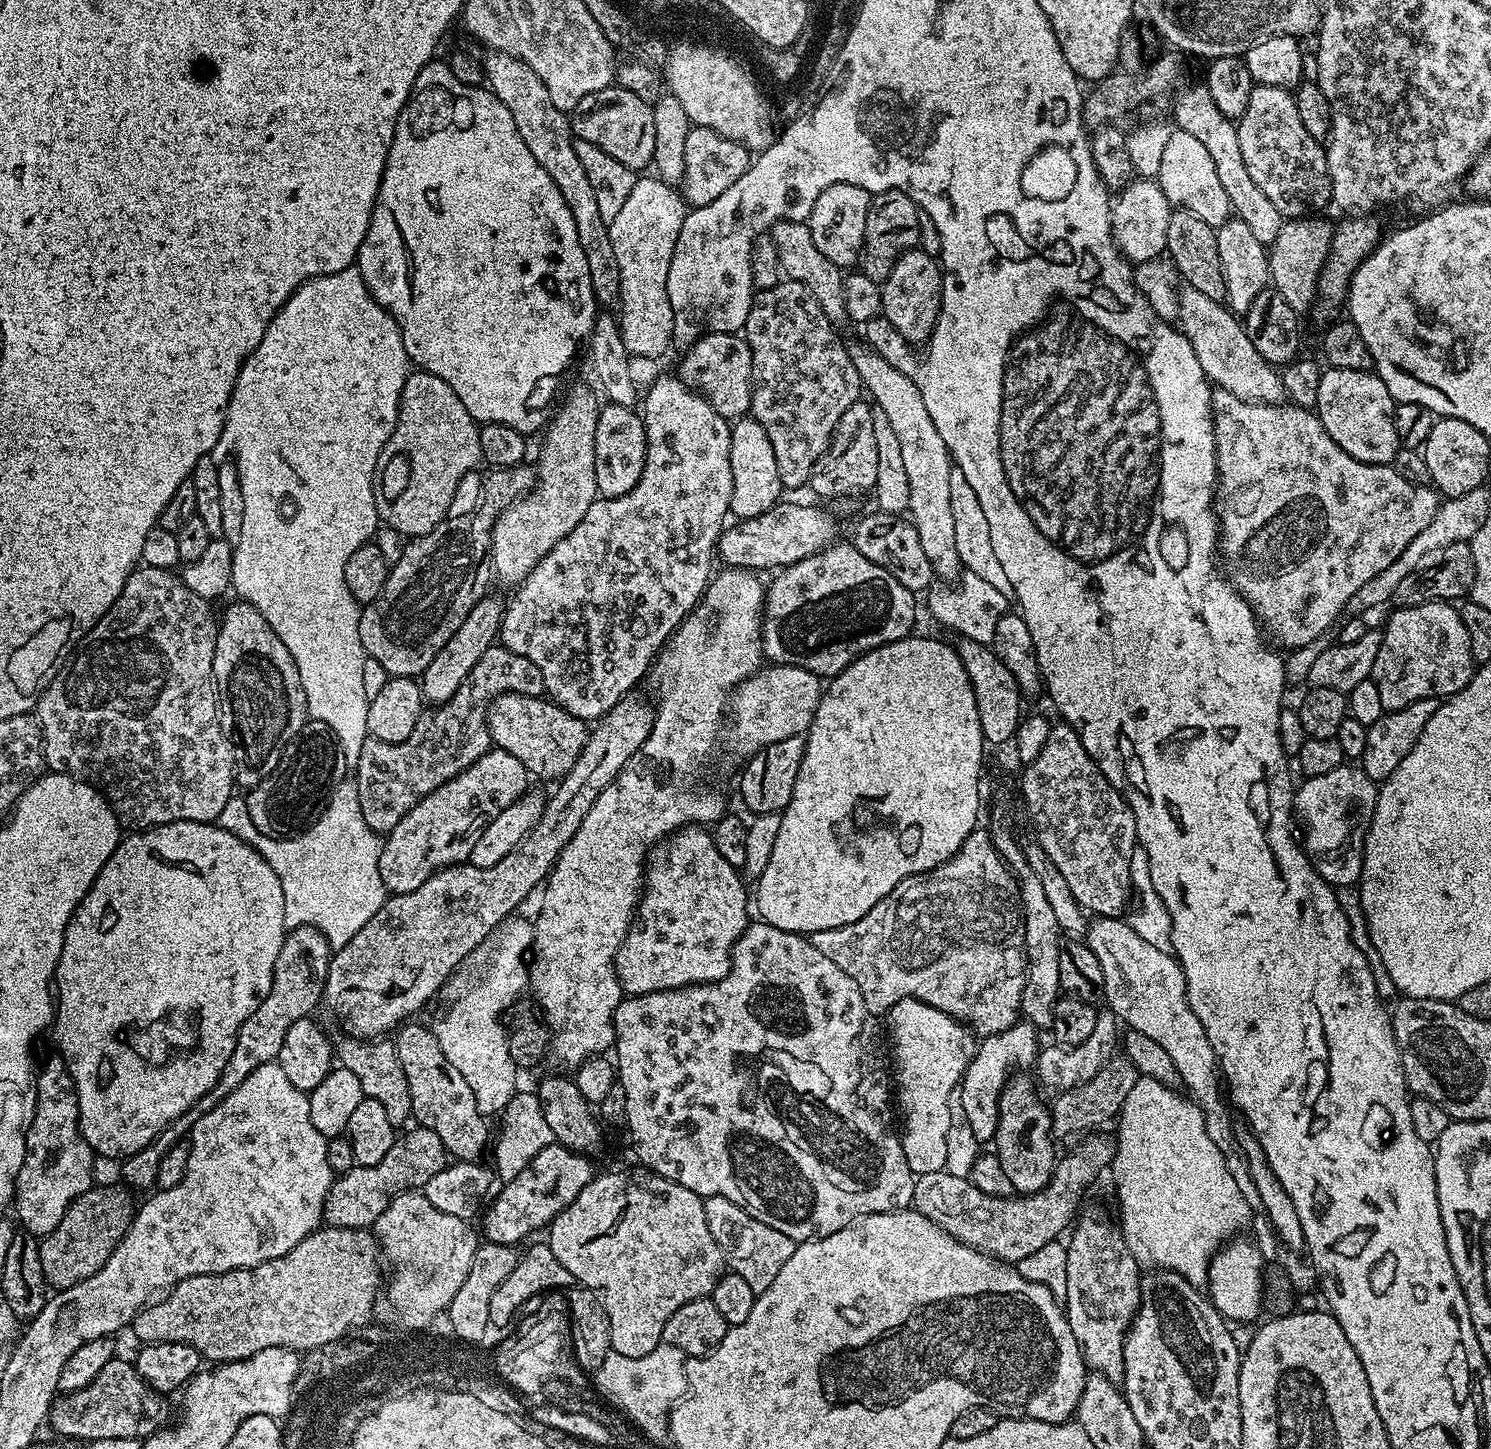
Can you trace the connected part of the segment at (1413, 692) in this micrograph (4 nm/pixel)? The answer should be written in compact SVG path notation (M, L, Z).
M1429 600L1413 608L1396 608L1388 625L1382 628L1378 654L1374 658L1371 679L1378 686L1385 712L1400 712L1419 700L1447 698L1461 692L1472 680L1474 661L1470 650L1470 634L1462 626L1459 611L1451 603Z

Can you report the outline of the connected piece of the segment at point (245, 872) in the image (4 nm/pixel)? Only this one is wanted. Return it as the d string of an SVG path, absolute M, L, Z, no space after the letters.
M179 820L169 824L148 826L143 830L133 832L136 832L133 836L125 835L121 839L119 846L114 850L114 854L110 854L106 866L102 866L102 870L94 878L90 890L84 895L80 905L76 907L75 914L69 918L64 941L62 942L62 954L58 958L58 966L56 967L56 975L54 977L54 1029L56 1028L57 1034L60 1035L58 1052L59 1055L64 1057L64 1063L68 1065L68 1073L76 1084L78 1106L80 1107L80 1133L84 1135L84 1140L92 1147L92 1151L97 1157L120 1156L119 1158L127 1158L134 1155L135 1152L141 1152L145 1146L152 1143L179 1116L191 1113L196 1107L196 1101L202 1099L216 1085L218 1078L224 1073L226 1062L230 1062L230 1054L234 1054L234 1046L236 1045L237 1038L240 1036L240 1031L246 1022L246 1018L250 1018L250 1014L254 1014L254 1010L258 1010L260 1003L270 994L272 979L274 978L274 966L278 962L278 954L282 950L286 939L282 882L278 882L278 874L274 874L274 870L270 870L266 858L262 858L262 854L257 848L252 847L242 838L230 834L230 830L221 828L219 823L205 822L203 820Z

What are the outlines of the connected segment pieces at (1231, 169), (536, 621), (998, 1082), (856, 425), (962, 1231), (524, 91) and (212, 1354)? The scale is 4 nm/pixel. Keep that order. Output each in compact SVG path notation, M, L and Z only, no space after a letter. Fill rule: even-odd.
M1207 83L1192 84L1189 88L1181 87L1175 93L1174 99L1170 104L1170 113L1176 119L1175 127L1186 131L1191 137L1198 138L1203 146L1206 146L1207 153L1214 160L1214 167L1218 172L1218 179L1222 182L1222 187L1229 195L1232 203L1232 212L1254 233L1254 238L1266 246L1271 246L1278 238L1279 231L1282 230L1286 217L1283 216L1274 202L1258 190L1254 178L1250 178L1250 170L1246 170L1246 161L1242 159L1242 149L1238 146L1238 130L1236 124L1222 110L1218 110L1218 105L1214 98L1210 98L1210 90ZM1180 92L1180 93L1179 93Z
M673 374L673 376L660 376L652 385L648 388L648 393L643 393L642 396L642 408L644 404L644 424L635 415L637 414L631 408L623 408L617 404L611 402L605 403L601 407L600 413L598 414L598 426L596 427L596 433L594 434L594 474L596 475L596 490L601 497L612 496L609 500L604 500L604 498L598 498L590 506L590 510L586 510L586 518L582 518L582 522L578 522L578 526L574 526L574 530L570 530L570 534L566 534L566 538L562 538L562 542L558 542L558 546L554 546L550 550L550 554L546 554L541 558L541 560L536 563L534 570L530 570L530 574L525 580L523 580L519 586L515 589L516 592L512 596L512 601L509 599L507 601L506 607L504 609L504 616L500 619L500 635L498 637L499 643L503 647L508 648L514 654L522 654L522 658L530 658L530 662L534 662L534 666L538 666L538 670L542 674L544 679L544 690L545 693L555 703L559 704L560 707L567 710L570 714L574 714L578 719L585 722L596 722L599 721L614 705L621 700L623 696L629 695L633 691L632 688L644 675L648 672L648 667L652 664L652 659L656 656L656 651L660 647L663 649L665 647L666 641L671 637L672 633L688 619L690 613L695 609L698 601L704 595L704 589L708 587L713 575L714 567L712 568L712 560L714 564L714 553L718 548L718 541L720 539L721 532L724 531L726 527L726 521L724 519L729 519L732 498L733 498L733 471L730 469L730 442L732 441L731 425L729 421L722 418L722 414L718 414L714 410L714 406L708 403L704 399L703 395L699 391L693 390L679 375ZM644 436L648 440L652 440L648 444L648 453L645 454L644 460L642 457L636 453L636 444L640 444L644 440Z
M1017 1022L998 1034L983 1037L983 1047L972 1056L972 1061L968 1063L964 1077L960 1080L958 1095L962 1110L966 1114L966 1122L970 1122L970 1131L976 1140L992 1142L996 1139L1000 1095L1004 1093L1004 1085L1010 1079L1008 1067L1012 1064L1012 1052L1008 1048L1016 1048L1016 1052L1020 1056L1035 1058L1042 1051L1042 1043L1040 1044L1040 1040L1036 1036L1039 1036L1038 1029L1033 1024ZM984 1044L988 1048L984 1048Z
M861 398L853 402L850 410L842 414L828 450L818 465L818 474L813 475L810 488L820 496L852 496L873 487L878 470L878 446L874 439L874 414L872 404Z
M1104 1134L1083 1137L1088 1148L1081 1148L1077 1143L1069 1156L1061 1155L1048 1186L1040 1192L998 1198L982 1194L982 1190L978 1190L978 1186L974 1186L967 1176L955 1176L943 1171L916 1176L911 1207L930 1218L930 1222L946 1230L946 1234L958 1242L1016 1266L1020 1260L1029 1260L1047 1243L1055 1241L1060 1236L1059 1232L1077 1219L1084 1191L1099 1178L1103 1168L1105 1171L1111 1165L1116 1154L1115 1143L1109 1137L1107 1140L1100 1135Z
M492 50L483 57L482 65L487 87L502 102L502 106L510 110L514 126L518 126L518 134L522 134L522 142L526 142L530 154L538 158L538 166L542 166L542 170L554 178L554 186L562 190L562 198L566 198L566 206L570 206L570 214L574 214L578 243L582 245L582 254L586 254L586 266L590 266L590 282L599 307L604 310L615 309L620 302L618 258L614 255L614 242L610 242L609 221L604 220L598 211L594 186L590 186L590 178L586 178L582 162L578 162L569 117L558 106L554 106L542 80L521 60Z
M325 1227L323 1230L309 1232L308 1236L298 1242L298 1246L294 1246L294 1250L290 1250L286 1254L282 1254L282 1258L274 1258L262 1262L253 1268L239 1268L238 1270L230 1270L222 1274L210 1274L209 1276L191 1276L182 1282L178 1282L163 1298L157 1299L155 1302L143 1308L141 1312L136 1314L130 1325L130 1332L140 1339L141 1345L146 1344L165 1344L166 1342L178 1342L186 1346L194 1346L194 1350L198 1350L201 1357L205 1361L216 1360L217 1365L229 1364L235 1360L245 1360L254 1354L258 1354L267 1348L290 1348L293 1350L311 1350L314 1348L326 1346L327 1343L334 1343L335 1340L342 1340L351 1333L355 1324L360 1324L364 1320L363 1316L373 1314L376 1304L376 1295L381 1295L382 1280L380 1284L380 1264L382 1265L382 1253L378 1247L378 1241L369 1229L366 1228L333 1228Z

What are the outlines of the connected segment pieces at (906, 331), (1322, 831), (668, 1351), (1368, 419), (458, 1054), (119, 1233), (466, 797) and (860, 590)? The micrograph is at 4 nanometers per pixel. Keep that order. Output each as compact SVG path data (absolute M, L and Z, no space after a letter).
M920 251L903 252L896 259L895 266L882 285L881 294L883 319L912 346L923 345L932 337L940 316L940 298L944 290L942 268L937 257L933 253L931 256L928 252Z
M1342 766L1338 770L1330 770L1330 774L1318 774L1307 777L1305 784L1295 789L1294 808L1304 819L1308 827L1308 833L1303 833L1302 847L1308 853L1308 859L1318 870L1318 874L1327 884L1337 889L1340 887L1353 887L1359 881L1362 874L1362 862L1364 861L1364 839L1368 833L1368 827L1372 825L1374 818L1374 806L1376 805L1377 781L1371 780L1359 766Z
M660 1343L642 1358L626 1358L626 1354L611 1351L594 1373L594 1388L604 1396L612 1408L619 1410L633 1424L656 1424L667 1421L678 1398L688 1392L688 1379L684 1373L686 1357L678 1346Z
M1328 368L1321 374L1314 411L1326 434L1330 434L1350 458L1363 464L1391 465L1401 448L1398 430L1394 430L1396 405L1390 390L1386 390L1386 382L1382 382L1375 371Z
M520 914L502 921L500 927L476 949L471 961L472 973L465 980L455 981L457 1000L434 1024L442 1054L446 1054L462 1078L466 1078L470 1090L474 1090L474 1102L478 1102L478 1110L485 1118L503 1112L518 1091L518 1069L510 1058L508 1032L500 1025L500 1015L508 1007L511 1009L517 1003L515 1000L529 987L528 959L533 927L533 921L523 920Z
M108 1184L105 1188L93 1186L89 1192L79 1196L66 1210L62 1222L58 1222L49 1236L39 1241L41 1268L45 1281L53 1289L63 1290L98 1274L128 1233L134 1215L133 1193L117 1184Z
M493 747L482 754L474 766L462 770L462 774L438 786L438 790L426 794L426 798L418 801L401 817L398 826L383 837L378 874L382 874L385 889L398 896L410 894L410 890L418 890L426 878L440 869L465 863L485 826L498 818L506 806L525 795L528 780L528 769L514 758L514 754L506 754L506 750Z
M833 542L818 554L802 558L802 562L794 562L789 568L777 571L773 575L776 577L773 578L772 585L770 583L767 585L766 595L764 597L764 618L762 621L764 630L764 654L773 665L789 664L802 670L810 670L814 675L821 678L831 678L842 670L846 670L846 666L850 666L850 662L854 662L862 654L866 654L878 646L886 646L890 642L903 640L905 636L909 635L915 629L912 627L916 624L917 597L910 590L906 590L906 586L902 586L902 582L898 582L898 578L894 578L882 566L870 562L870 558L866 558L866 554L862 554L857 550L855 544L851 542L845 542L845 544L840 543Z

